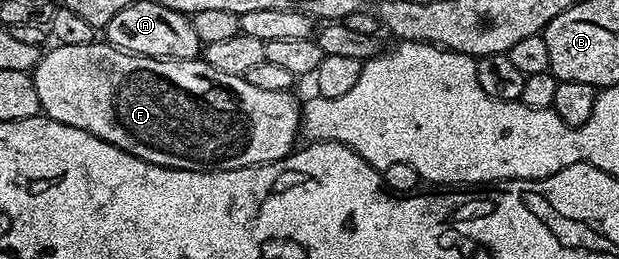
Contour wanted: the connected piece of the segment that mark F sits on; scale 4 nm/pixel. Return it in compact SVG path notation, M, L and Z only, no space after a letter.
M106 43L82 45L81 47L65 47L55 45L51 50L44 52L36 63L33 76L37 87L37 99L41 99L41 110L46 116L53 118L57 123L65 123L69 127L77 127L81 131L89 131L97 135L105 143L113 143L118 149L125 150L129 155L145 159L154 165L166 169L184 169L185 171L201 171L210 173L212 169L240 169L250 165L264 165L270 161L280 161L296 148L295 136L301 133L301 105L295 102L294 92L265 91L261 87L253 87L246 77L225 75L225 71L217 71L205 59L189 61L162 61L152 57L138 57L132 53L124 53L121 49L114 49Z

